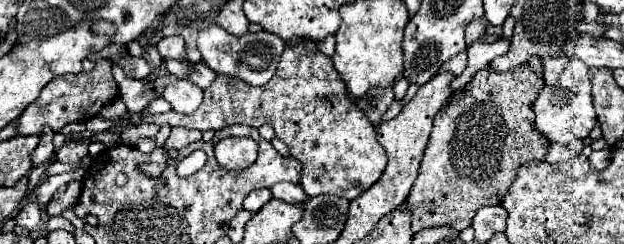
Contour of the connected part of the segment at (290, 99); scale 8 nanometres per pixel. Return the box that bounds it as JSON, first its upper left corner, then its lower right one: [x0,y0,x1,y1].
[86,43,388,201]

